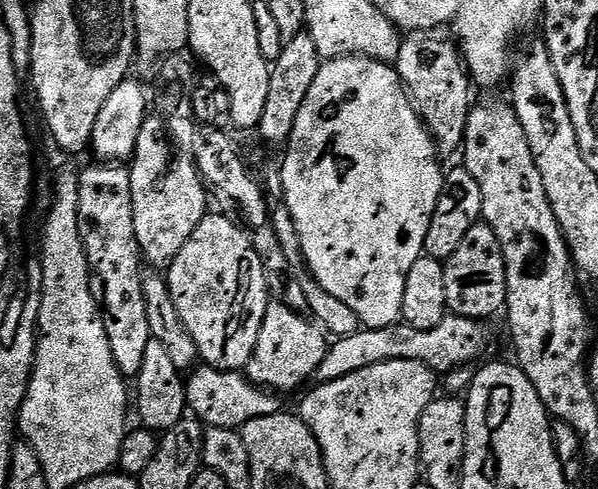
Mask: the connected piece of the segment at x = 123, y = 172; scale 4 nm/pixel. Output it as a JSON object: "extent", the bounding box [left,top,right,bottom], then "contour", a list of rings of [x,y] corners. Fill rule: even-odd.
{"extent":[77,163,151,379],"contour":[[[93,163],[90,169],[80,170],[77,186],[79,187],[77,222],[81,242],[85,253],[89,256],[91,295],[95,299],[97,309],[101,312],[103,327],[111,343],[111,355],[119,367],[121,376],[133,379],[136,378],[139,367],[143,367],[143,355],[147,351],[147,343],[151,338],[147,327],[147,307],[143,303],[143,287],[141,286],[143,261],[133,222],[129,169],[117,163]]]}

